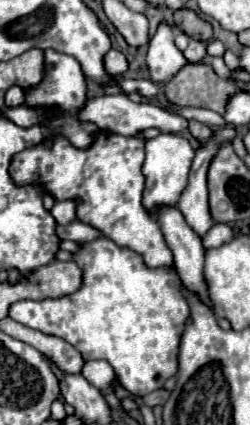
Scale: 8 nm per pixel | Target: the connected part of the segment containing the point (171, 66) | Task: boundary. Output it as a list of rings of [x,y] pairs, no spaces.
[[[160,24],[150,40],[146,64],[152,82],[166,82],[188,64],[184,54],[174,46],[174,34],[168,24]]]

